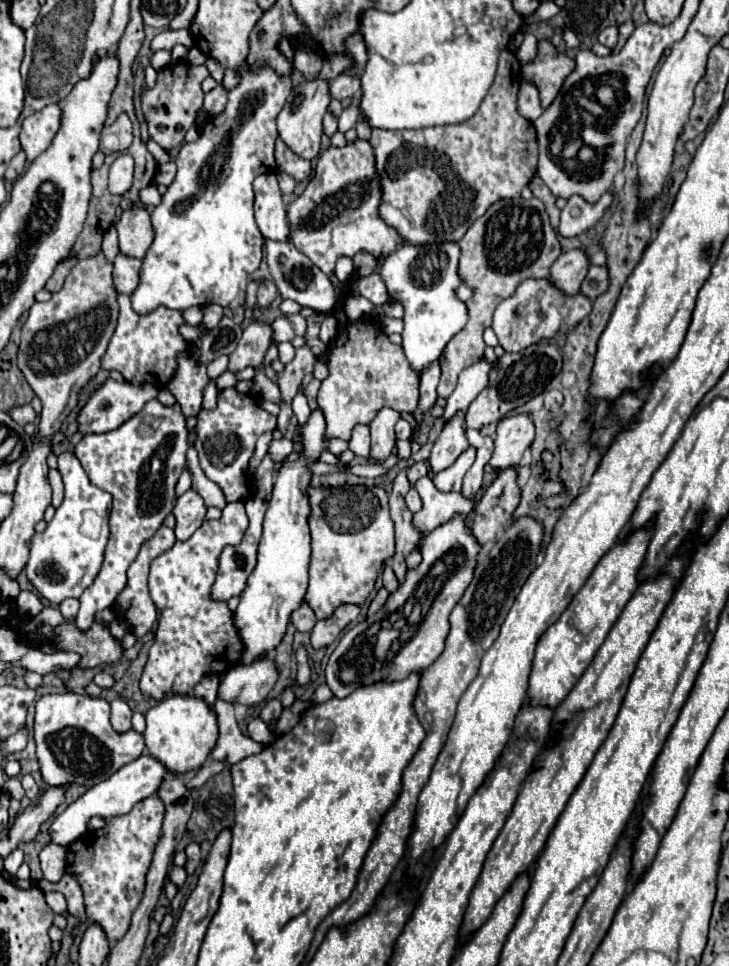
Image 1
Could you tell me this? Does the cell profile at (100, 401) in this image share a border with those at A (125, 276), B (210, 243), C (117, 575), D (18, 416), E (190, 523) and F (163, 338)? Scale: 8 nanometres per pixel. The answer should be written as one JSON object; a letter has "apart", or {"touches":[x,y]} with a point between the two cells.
{"A":"apart","B":"apart","C":{"touches":[122,423]},"D":"apart","E":"apart","F":{"touches":[137,384]}}

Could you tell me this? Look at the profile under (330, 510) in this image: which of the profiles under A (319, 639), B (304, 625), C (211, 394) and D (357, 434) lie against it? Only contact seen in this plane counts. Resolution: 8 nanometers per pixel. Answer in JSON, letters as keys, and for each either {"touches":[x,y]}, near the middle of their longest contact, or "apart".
{"A":{"touches":[335,609]},"B":{"touches":[311,609]},"C":"apart","D":"apart"}

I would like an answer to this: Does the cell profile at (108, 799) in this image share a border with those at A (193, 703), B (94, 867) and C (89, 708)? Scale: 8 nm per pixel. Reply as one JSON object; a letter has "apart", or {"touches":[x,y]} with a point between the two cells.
{"A":{"touches":[157,760]},"B":{"touches":[131,808]},"C":{"touches":[117,770]}}

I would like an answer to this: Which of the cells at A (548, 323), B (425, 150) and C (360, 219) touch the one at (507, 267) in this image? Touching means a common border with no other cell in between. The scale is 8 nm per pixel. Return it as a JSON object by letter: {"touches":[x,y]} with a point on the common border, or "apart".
{"A":{"touches":[513,294]},"B":{"touches":[485,212]},"C":"apart"}

